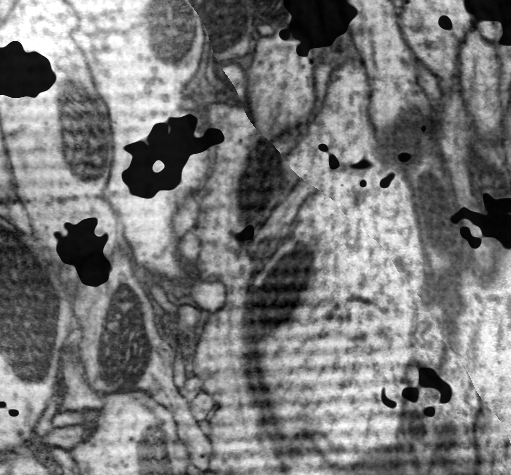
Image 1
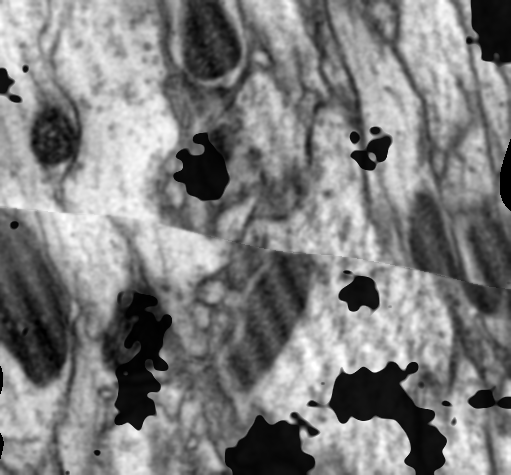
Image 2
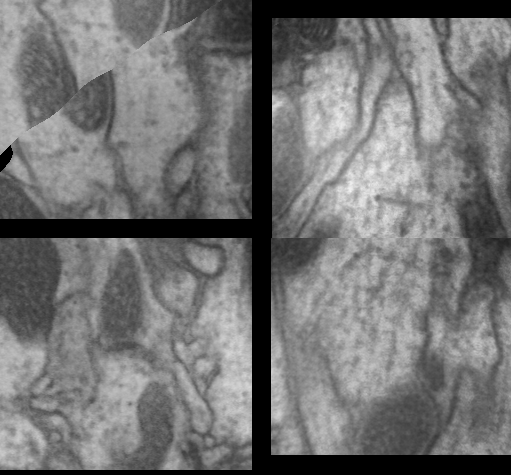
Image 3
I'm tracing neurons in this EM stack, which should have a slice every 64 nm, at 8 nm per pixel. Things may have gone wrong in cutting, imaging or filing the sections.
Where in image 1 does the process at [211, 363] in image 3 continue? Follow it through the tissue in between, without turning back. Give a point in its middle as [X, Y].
[203, 405]

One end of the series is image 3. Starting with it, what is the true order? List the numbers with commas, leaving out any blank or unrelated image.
3, 1, 2

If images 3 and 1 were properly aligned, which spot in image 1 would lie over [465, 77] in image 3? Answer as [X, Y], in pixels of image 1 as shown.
[419, 48]

